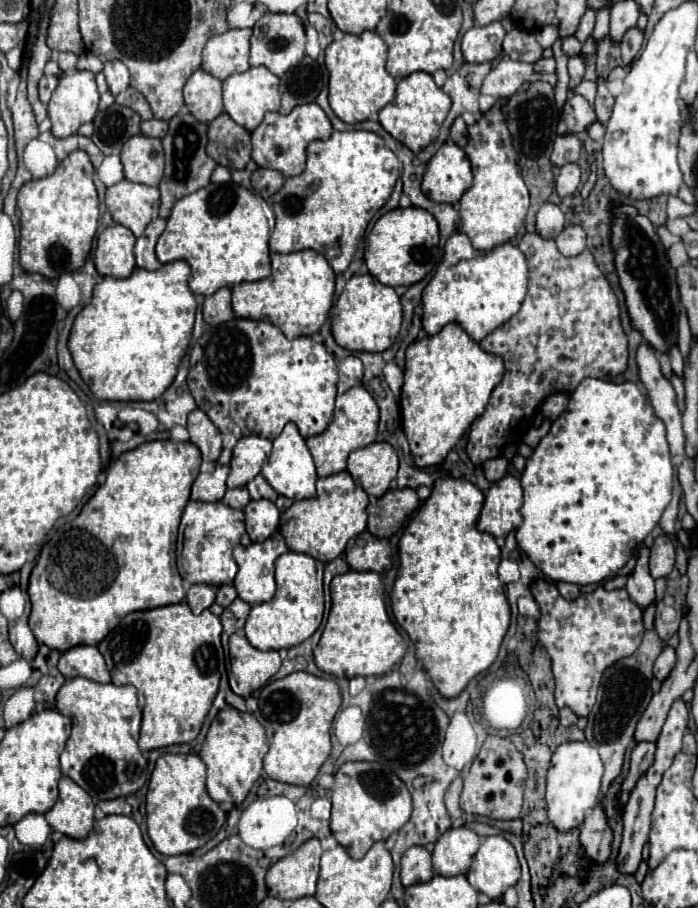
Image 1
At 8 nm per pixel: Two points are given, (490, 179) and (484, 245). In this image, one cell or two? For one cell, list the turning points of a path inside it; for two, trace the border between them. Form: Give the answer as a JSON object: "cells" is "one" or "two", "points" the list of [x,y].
{"cells":"one","points":[[489,213],[493,234]]}

